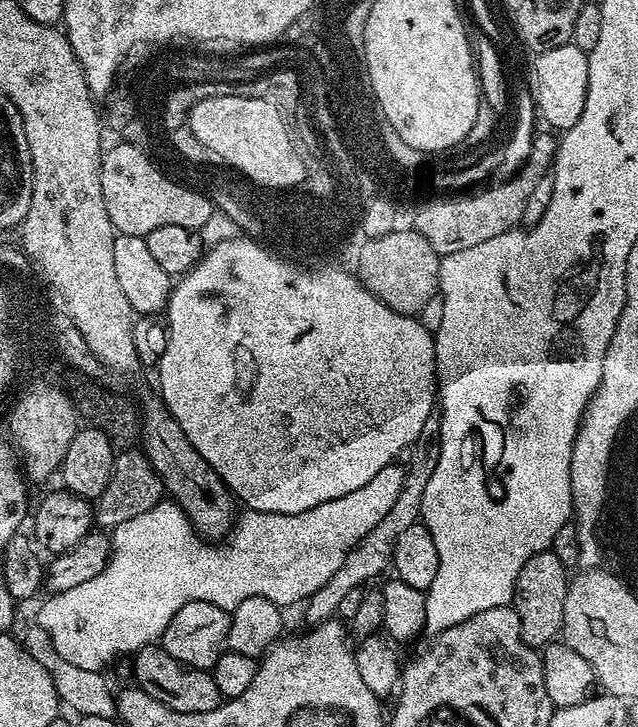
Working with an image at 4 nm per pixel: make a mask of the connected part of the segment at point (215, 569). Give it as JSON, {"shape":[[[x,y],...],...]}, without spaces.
{"shape":[[[393,462],[387,464],[382,470],[378,470],[378,474],[374,474],[374,478],[370,478],[370,482],[366,482],[366,486],[362,486],[362,490],[354,490],[354,494],[346,494],[342,498],[334,498],[334,502],[322,502],[322,506],[314,506],[314,510],[306,510],[302,514],[270,514],[269,512],[253,512],[244,510],[236,517],[235,525],[230,535],[223,542],[209,542],[201,538],[196,529],[188,520],[188,515],[177,506],[171,499],[161,499],[160,503],[154,505],[150,510],[146,510],[146,514],[138,514],[138,518],[130,518],[130,522],[122,522],[116,528],[111,529],[110,536],[114,541],[114,551],[108,560],[108,564],[102,570],[102,574],[98,574],[94,578],[90,578],[90,582],[82,582],[82,586],[74,586],[74,590],[66,590],[65,592],[51,593],[47,598],[48,601],[41,606],[36,612],[35,623],[50,634],[50,639],[54,644],[54,648],[58,650],[58,654],[62,658],[66,658],[71,665],[80,666],[83,670],[99,672],[106,669],[108,663],[115,656],[120,656],[123,652],[134,654],[142,646],[154,644],[159,641],[160,635],[166,630],[166,626],[170,626],[170,618],[174,618],[174,614],[178,614],[178,610],[182,610],[182,606],[186,606],[186,602],[214,602],[214,606],[222,606],[229,610],[238,606],[238,602],[246,602],[246,598],[254,598],[261,596],[270,602],[281,606],[287,604],[296,604],[304,602],[316,590],[319,590],[334,577],[334,572],[342,566],[343,559],[346,558],[347,552],[365,538],[370,530],[378,522],[385,518],[390,508],[394,506],[394,502],[398,499],[398,494],[402,493],[405,469],[399,468],[399,463]]]}

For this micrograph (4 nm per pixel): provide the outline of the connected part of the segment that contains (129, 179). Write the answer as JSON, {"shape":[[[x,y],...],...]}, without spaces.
{"shape":[[[123,142],[116,144],[101,157],[100,185],[106,212],[118,234],[147,238],[150,230],[158,230],[158,226],[186,226],[202,230],[200,210],[214,210],[204,208],[204,195],[192,186],[188,186],[185,192],[180,192],[180,182],[175,179],[166,182],[166,177],[152,171],[136,146]]]}

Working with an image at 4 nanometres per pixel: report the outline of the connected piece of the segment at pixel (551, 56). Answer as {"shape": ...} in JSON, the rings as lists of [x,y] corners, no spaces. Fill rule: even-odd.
{"shape":[[[576,44],[554,46],[554,50],[537,52],[531,57],[532,86],[531,97],[539,119],[545,120],[552,130],[567,130],[582,118],[582,110],[586,106],[586,90],[588,89],[588,53],[583,52]]]}

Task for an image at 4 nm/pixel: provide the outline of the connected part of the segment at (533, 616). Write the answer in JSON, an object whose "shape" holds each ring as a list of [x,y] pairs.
{"shape":[[[551,550],[535,552],[522,566],[516,579],[514,607],[522,626],[522,638],[530,647],[543,650],[561,635],[569,581],[569,569]]]}

